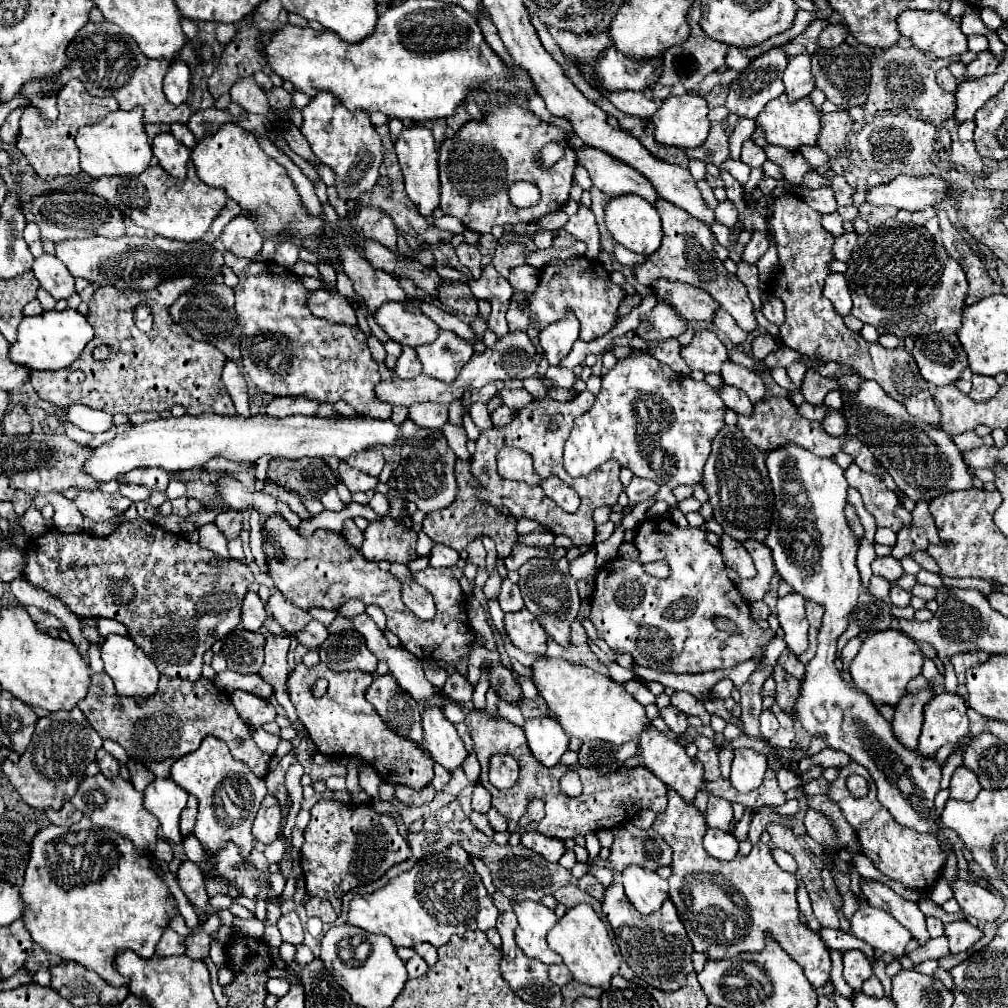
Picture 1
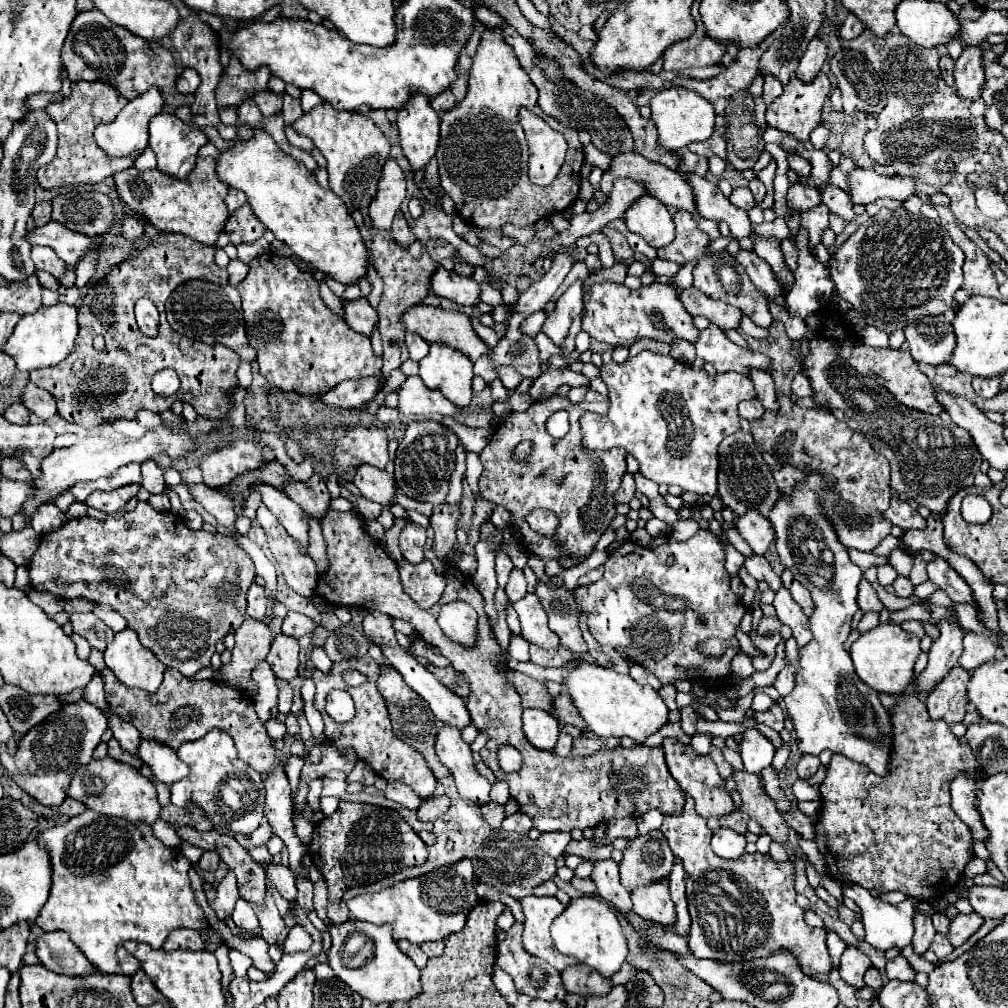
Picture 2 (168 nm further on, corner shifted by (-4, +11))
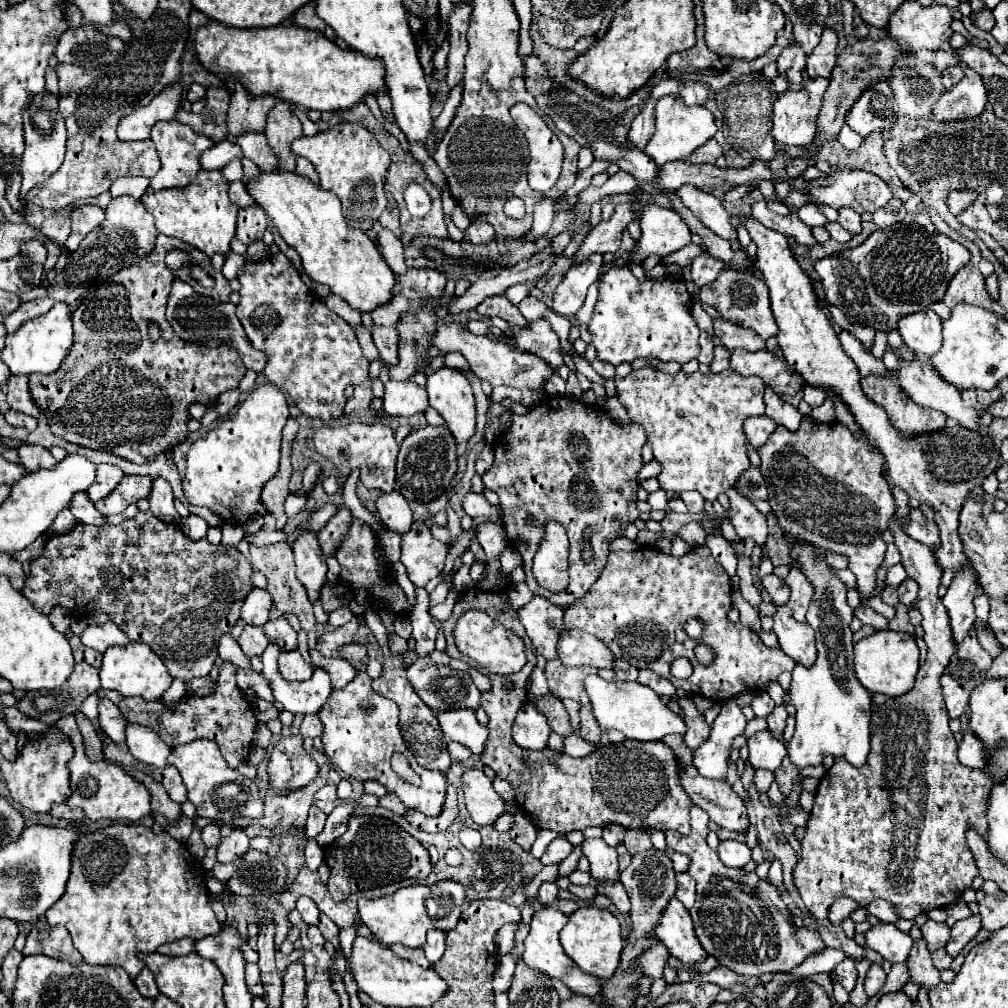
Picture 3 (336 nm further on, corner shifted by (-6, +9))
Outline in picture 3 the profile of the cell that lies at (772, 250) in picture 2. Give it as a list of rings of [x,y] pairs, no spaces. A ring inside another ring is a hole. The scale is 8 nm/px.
[[[741,216],[741,222],[747,226],[751,240],[757,244],[757,262],[755,266],[763,274],[765,284],[771,294],[771,308],[779,326],[777,342],[787,360],[787,364],[801,374],[807,384],[819,388],[833,388],[841,400],[853,412],[861,430],[877,442],[877,448],[883,452],[889,464],[889,480],[893,486],[903,488],[911,498],[917,498],[921,504],[929,504],[935,510],[935,522],[941,530],[941,548],[935,550],[937,562],[943,570],[957,572],[965,566],[967,556],[963,552],[961,538],[957,534],[959,512],[965,498],[973,486],[981,486],[983,480],[995,472],[999,464],[999,450],[985,428],[967,430],[961,426],[949,426],[933,434],[915,436],[915,440],[903,440],[899,432],[891,426],[887,412],[867,400],[859,384],[859,370],[855,362],[843,352],[835,330],[831,328],[819,298],[815,294],[811,278],[799,268],[797,260],[791,254],[787,238],[779,232],[771,232],[755,218]]]

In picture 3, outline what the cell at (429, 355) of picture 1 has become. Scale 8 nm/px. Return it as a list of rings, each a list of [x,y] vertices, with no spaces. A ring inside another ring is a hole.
[[[439,368],[427,376],[429,406],[435,408],[453,438],[467,442],[475,434],[475,398],[469,380],[455,368]]]

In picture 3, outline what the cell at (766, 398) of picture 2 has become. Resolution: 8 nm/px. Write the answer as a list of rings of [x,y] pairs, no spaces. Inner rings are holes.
[[[771,388],[765,390],[765,406],[767,406],[765,414],[769,418],[773,418],[779,426],[785,426],[791,432],[795,432],[799,428],[799,424],[803,420],[803,414],[795,406],[787,404],[781,396],[771,392]]]

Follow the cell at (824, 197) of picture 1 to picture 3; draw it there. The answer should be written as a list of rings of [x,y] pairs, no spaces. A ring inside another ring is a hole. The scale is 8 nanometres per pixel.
[[[841,208],[839,210],[839,224],[845,230],[849,230],[851,234],[859,234],[861,232],[861,216],[851,208]]]

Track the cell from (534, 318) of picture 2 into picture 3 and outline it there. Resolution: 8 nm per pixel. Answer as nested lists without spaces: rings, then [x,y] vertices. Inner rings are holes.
[[[547,320],[529,322],[529,326],[525,326],[525,328],[513,326],[513,336],[515,336],[515,342],[521,350],[537,354],[545,362],[549,362],[553,368],[563,366],[559,338],[551,330],[551,324]]]

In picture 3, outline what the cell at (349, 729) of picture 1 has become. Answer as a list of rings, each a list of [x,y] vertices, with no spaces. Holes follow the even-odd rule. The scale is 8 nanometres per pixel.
[[[359,672],[345,688],[333,690],[331,696],[327,698],[327,704],[319,710],[319,718],[325,724],[325,732],[321,736],[325,756],[335,764],[341,772],[345,772],[349,778],[355,778],[359,782],[375,780],[387,788],[387,792],[397,794],[397,798],[411,810],[419,810],[425,816],[439,816],[443,810],[445,802],[445,772],[439,770],[425,770],[419,766],[415,756],[411,756],[409,748],[405,746],[405,740],[401,738],[399,732],[399,710],[397,704],[379,696],[371,688],[371,678],[367,672]],[[395,752],[403,752],[413,766],[415,772],[421,776],[421,786],[413,786],[405,782],[399,774],[391,770],[391,756]]]

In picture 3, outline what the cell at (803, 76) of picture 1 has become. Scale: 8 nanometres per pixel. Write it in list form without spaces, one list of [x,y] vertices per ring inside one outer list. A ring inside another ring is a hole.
[[[825,28],[821,42],[813,48],[811,54],[807,54],[807,74],[811,78],[829,78],[831,70],[835,66],[835,48],[837,48],[837,32],[833,28]]]

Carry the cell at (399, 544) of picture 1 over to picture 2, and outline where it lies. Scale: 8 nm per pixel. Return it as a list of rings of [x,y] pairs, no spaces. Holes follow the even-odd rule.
[[[409,522],[403,530],[401,530],[401,536],[399,536],[399,548],[401,548],[401,554],[405,560],[409,562],[421,562],[425,556],[423,556],[423,550],[425,550],[425,528],[415,524],[415,522]]]

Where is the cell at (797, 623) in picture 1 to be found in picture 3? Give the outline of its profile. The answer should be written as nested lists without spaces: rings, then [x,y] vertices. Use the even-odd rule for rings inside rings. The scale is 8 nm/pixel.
[[[779,606],[777,612],[773,614],[773,620],[775,620],[773,632],[779,638],[779,648],[805,668],[815,664],[817,650],[815,650],[813,628],[809,624],[795,622],[789,606]]]

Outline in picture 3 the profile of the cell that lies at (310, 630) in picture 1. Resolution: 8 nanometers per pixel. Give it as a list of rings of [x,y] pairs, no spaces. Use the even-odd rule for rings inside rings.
[[[275,618],[275,620],[269,620],[265,626],[263,626],[263,632],[265,636],[275,642],[281,650],[295,650],[297,648],[297,632],[289,626],[289,622],[285,618]]]

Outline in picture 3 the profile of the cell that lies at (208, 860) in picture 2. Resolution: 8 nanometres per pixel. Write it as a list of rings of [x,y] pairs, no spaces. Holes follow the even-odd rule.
[[[235,828],[227,838],[223,838],[223,842],[217,850],[217,860],[219,862],[235,862],[247,850],[249,850],[247,834],[243,832],[243,828]]]

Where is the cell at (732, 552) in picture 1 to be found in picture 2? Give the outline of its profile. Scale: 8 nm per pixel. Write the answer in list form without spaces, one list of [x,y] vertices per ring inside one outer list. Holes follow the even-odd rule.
[[[751,554],[751,556],[745,556],[745,570],[757,578],[757,580],[763,580],[771,586],[771,590],[779,590],[781,588],[781,578],[773,572],[773,568],[769,566],[769,562],[765,560],[765,556],[757,556],[757,554]]]

